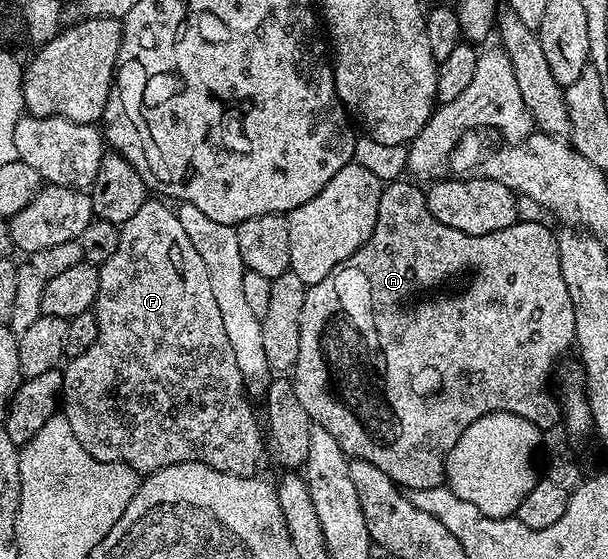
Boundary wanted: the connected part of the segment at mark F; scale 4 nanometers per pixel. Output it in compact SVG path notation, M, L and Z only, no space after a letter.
M146 201L131 217L131 221L120 224L119 243L115 253L109 260L100 264L97 276L99 289L97 299L93 302L92 310L97 317L97 336L91 349L87 349L79 357L69 359L63 367L63 389L61 403L63 413L71 425L71 433L79 437L79 445L104 463L125 463L132 471L152 473L161 467L170 467L176 463L202 463L208 467L219 469L232 475L254 474L253 466L257 458L263 455L263 427L253 416L253 407L247 400L241 399L241 370L235 365L235 353L231 353L231 341L227 341L227 329L223 329L223 313L219 313L219 305L215 301L215 292L211 289L211 277L207 277L207 265L203 265L203 257L191 245L183 225L179 225L176 210L168 202Z

